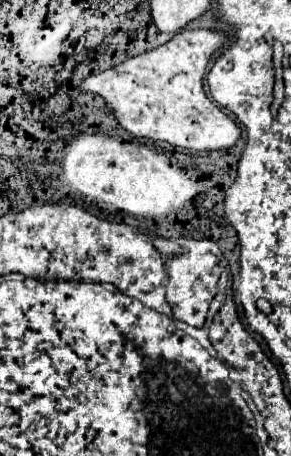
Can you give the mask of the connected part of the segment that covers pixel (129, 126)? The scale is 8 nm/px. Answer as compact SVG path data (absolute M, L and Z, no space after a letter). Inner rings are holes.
M219 29L181 31L169 43L165 43L157 49L145 51L137 57L131 57L125 63L121 63L109 71L103 71L99 75L87 77L81 83L81 91L91 91L91 93L101 95L105 99L107 107L111 105L117 121L135 137L165 141L165 143L193 149L193 151L213 151L213 149L233 147L241 137L239 125L231 117L227 117L203 91L203 75L207 69L207 63L209 63L211 55L225 45L225 41L227 41L227 33L219 31Z

